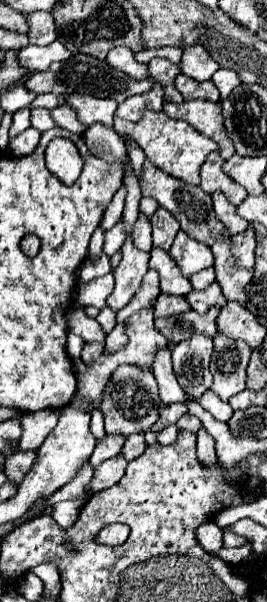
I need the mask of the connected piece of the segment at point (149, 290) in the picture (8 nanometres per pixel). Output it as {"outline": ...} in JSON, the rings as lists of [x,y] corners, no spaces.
{"outline":[[[149,269],[142,281],[140,292],[130,300],[130,304],[126,308],[122,308],[118,312],[118,322],[124,322],[126,318],[130,318],[132,314],[144,310],[144,308],[153,308],[159,294],[159,275],[155,270]]]}

